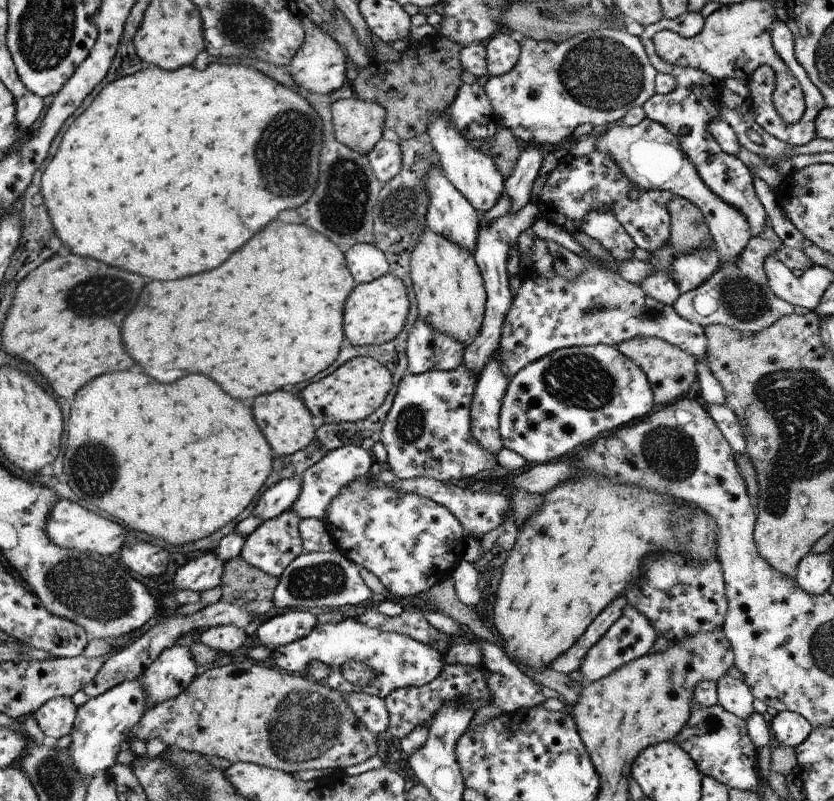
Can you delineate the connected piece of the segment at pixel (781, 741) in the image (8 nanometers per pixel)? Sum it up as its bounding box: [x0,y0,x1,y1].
[769,711,812,747]

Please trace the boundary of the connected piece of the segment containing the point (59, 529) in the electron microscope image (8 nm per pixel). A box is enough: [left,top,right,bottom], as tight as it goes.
[46,499,126,556]

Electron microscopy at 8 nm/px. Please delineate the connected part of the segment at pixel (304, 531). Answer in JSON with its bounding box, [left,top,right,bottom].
[300,517,338,553]

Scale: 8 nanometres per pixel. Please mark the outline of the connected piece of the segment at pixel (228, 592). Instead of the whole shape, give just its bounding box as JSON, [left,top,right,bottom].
[221,557,279,617]

